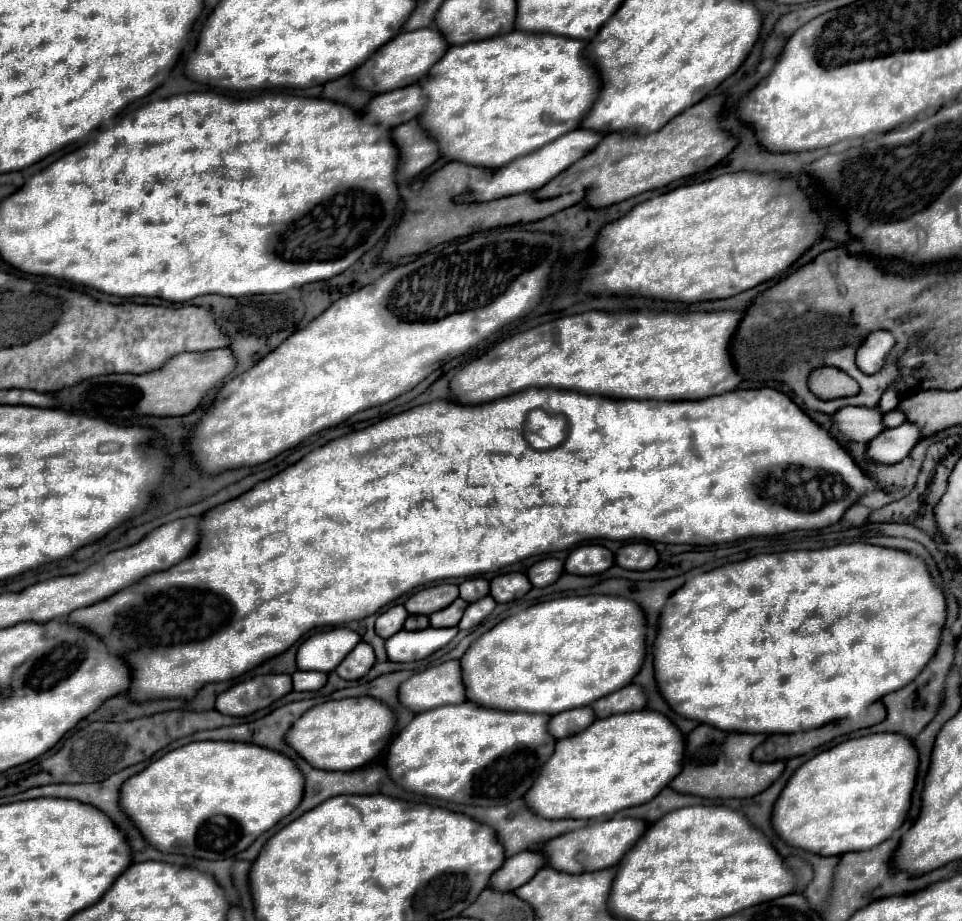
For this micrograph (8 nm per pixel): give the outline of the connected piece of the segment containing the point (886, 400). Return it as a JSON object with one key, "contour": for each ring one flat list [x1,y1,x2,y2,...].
{"contour":[[886,390,886,394,882,396,882,400,880,400,880,404,878,404,878,410,880,410,882,414,886,414,886,412,894,410,894,408,898,406,898,402,900,402,898,392,896,392,896,390]]}

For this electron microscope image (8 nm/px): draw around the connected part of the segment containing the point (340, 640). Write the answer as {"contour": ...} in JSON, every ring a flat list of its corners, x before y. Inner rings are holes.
{"contour":[[348,628,318,632,304,640,298,648,296,662,300,670,332,672,338,662,360,642,360,636]]}

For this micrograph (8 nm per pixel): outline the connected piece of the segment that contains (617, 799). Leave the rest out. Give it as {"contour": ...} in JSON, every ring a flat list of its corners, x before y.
{"contour":[[642,710,642,712,614,714,604,720,594,720,580,734,556,742,554,754,550,756,546,766,542,766,538,778,524,794,524,802,528,810,532,810,532,814,550,820,560,820,560,818,590,820,646,804,662,788,666,788,668,782,682,768,682,746,684,746,684,738,680,730,666,716,658,712]]}

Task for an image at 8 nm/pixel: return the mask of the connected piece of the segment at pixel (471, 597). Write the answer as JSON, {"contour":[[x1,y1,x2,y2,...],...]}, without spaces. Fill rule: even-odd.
{"contour":[[472,578,460,584,460,598,466,602,476,602,490,592,490,582,484,578]]}

